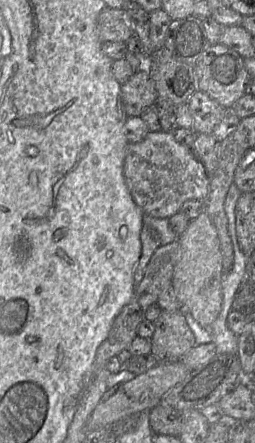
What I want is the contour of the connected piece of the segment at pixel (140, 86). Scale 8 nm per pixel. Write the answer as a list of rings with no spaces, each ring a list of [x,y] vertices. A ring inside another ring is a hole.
[[[148,70],[136,71],[127,82],[123,83],[121,96],[127,117],[139,117],[147,108],[153,107],[158,92]]]

